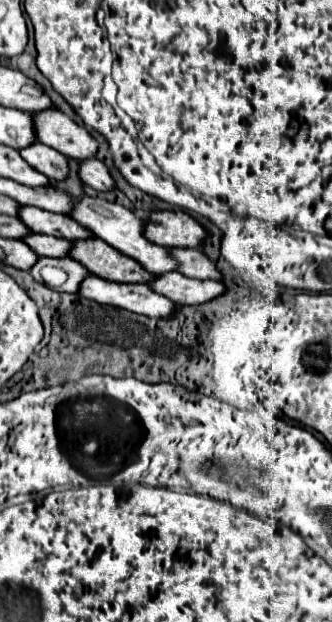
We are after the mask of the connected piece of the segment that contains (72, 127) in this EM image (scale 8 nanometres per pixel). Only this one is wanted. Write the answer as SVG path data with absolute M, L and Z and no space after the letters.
M47 108L43 112L33 112L31 118L35 120L35 136L41 144L47 144L63 156L79 162L95 156L97 142L93 136L61 110Z

